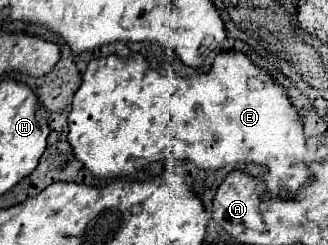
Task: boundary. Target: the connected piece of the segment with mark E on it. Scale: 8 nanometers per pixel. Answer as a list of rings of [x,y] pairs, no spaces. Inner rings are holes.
[[[236,52],[218,54],[208,74],[194,77],[176,73],[162,76],[136,54],[128,60],[122,60],[116,54],[92,60],[82,76],[78,92],[74,94],[68,126],[68,142],[74,156],[96,178],[130,176],[164,158],[188,160],[200,170],[218,170],[230,164],[260,166],[266,172],[276,174],[280,188],[288,190],[290,194],[298,192],[298,188],[310,176],[310,170],[304,164],[306,138],[300,116],[296,114],[282,86],[278,86],[264,70],[254,66],[250,58]]]

